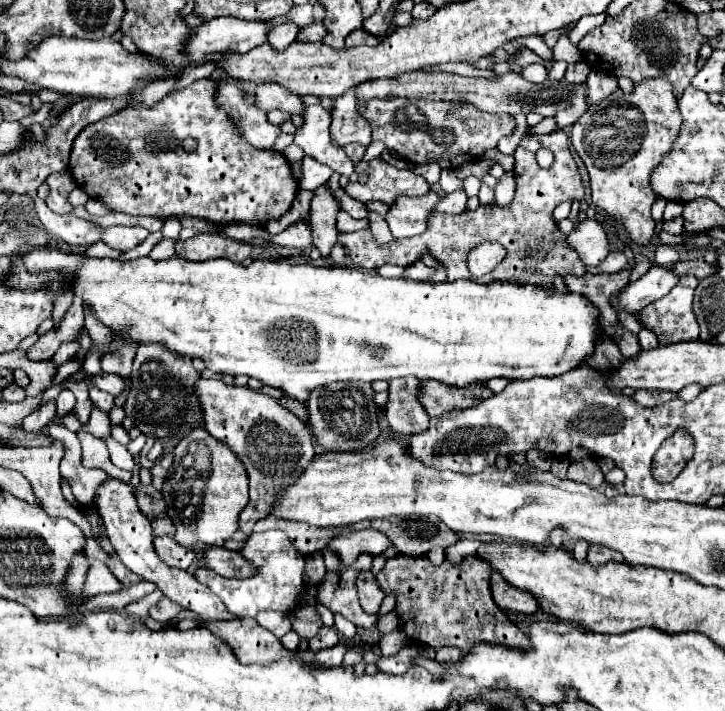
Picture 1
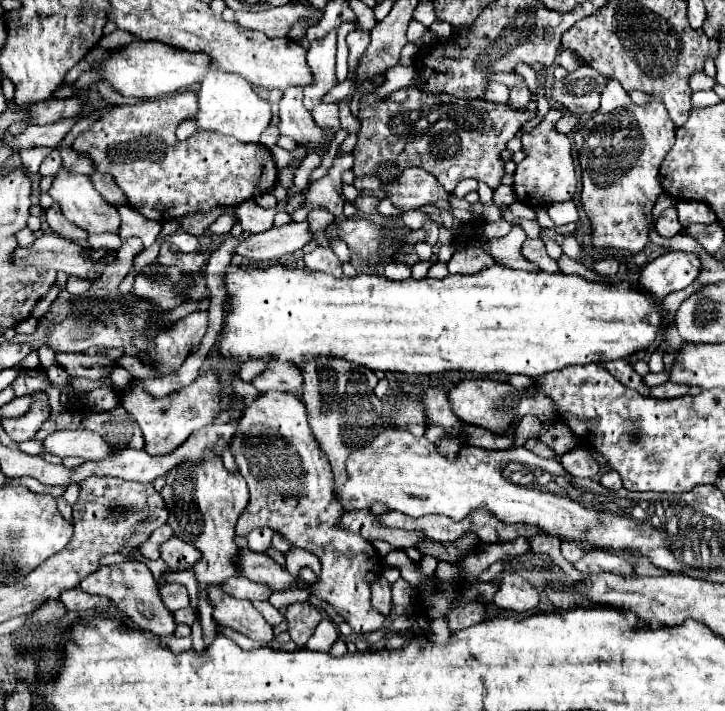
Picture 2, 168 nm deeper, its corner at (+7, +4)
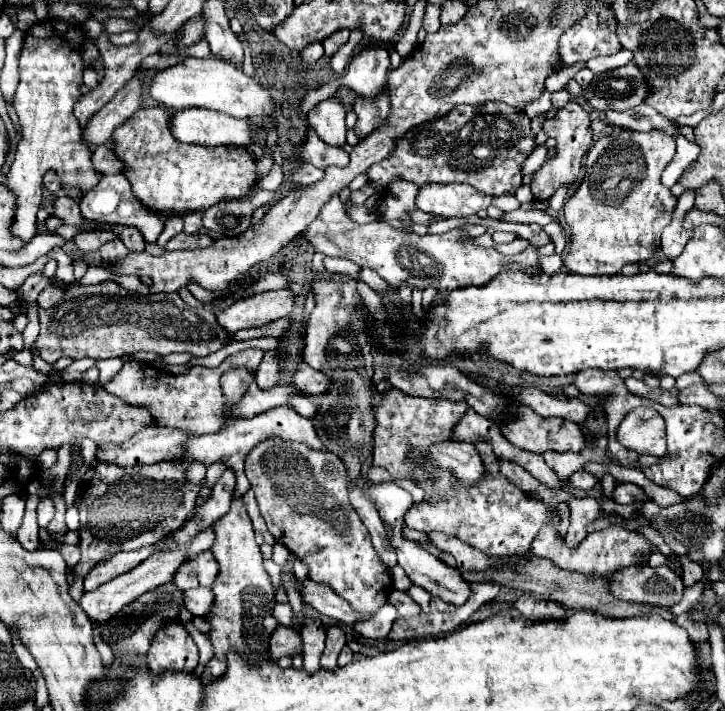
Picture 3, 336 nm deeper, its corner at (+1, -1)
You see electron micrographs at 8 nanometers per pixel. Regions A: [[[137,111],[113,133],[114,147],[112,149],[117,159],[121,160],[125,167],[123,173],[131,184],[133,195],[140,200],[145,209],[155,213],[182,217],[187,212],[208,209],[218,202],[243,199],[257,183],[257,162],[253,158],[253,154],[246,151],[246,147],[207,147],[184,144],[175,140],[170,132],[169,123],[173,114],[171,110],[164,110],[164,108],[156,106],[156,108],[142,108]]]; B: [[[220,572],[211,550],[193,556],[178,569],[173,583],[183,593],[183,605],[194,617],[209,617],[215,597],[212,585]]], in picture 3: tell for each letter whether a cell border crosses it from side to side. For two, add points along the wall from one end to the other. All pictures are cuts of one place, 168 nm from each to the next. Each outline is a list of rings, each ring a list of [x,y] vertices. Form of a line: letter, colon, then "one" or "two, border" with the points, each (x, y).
A: one
B: two, border (211, 588), (201, 586), (182, 592)

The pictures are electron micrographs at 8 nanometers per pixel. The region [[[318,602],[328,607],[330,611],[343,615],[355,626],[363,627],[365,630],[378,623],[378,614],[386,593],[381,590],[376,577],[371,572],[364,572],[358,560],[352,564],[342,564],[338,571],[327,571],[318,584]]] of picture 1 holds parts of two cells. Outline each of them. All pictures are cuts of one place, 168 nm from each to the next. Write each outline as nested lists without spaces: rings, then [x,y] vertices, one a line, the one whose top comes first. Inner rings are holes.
[[[358,560],[342,564],[338,571],[327,571],[318,584],[318,602],[330,611],[343,615],[355,626],[365,630],[378,623],[378,616],[363,611],[357,589],[357,578],[364,572]]]
[[[362,572],[357,578],[357,589],[360,605],[367,614],[378,616],[386,593],[381,590],[376,577],[371,572]]]

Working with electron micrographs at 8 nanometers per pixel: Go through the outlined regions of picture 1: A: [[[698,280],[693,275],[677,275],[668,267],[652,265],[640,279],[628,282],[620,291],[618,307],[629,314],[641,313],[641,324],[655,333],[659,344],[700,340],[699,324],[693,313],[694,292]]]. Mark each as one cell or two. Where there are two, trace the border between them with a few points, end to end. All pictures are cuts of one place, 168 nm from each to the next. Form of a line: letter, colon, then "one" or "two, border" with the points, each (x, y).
A: two, border (680, 276), (666, 294), (649, 302), (639, 311)

